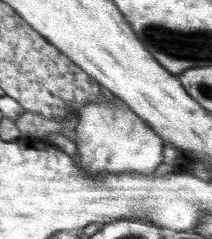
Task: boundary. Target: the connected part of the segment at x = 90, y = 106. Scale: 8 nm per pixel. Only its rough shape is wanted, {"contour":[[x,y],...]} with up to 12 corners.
{"contour":[[117,96],[79,108],[79,165],[157,172],[163,138]]}

